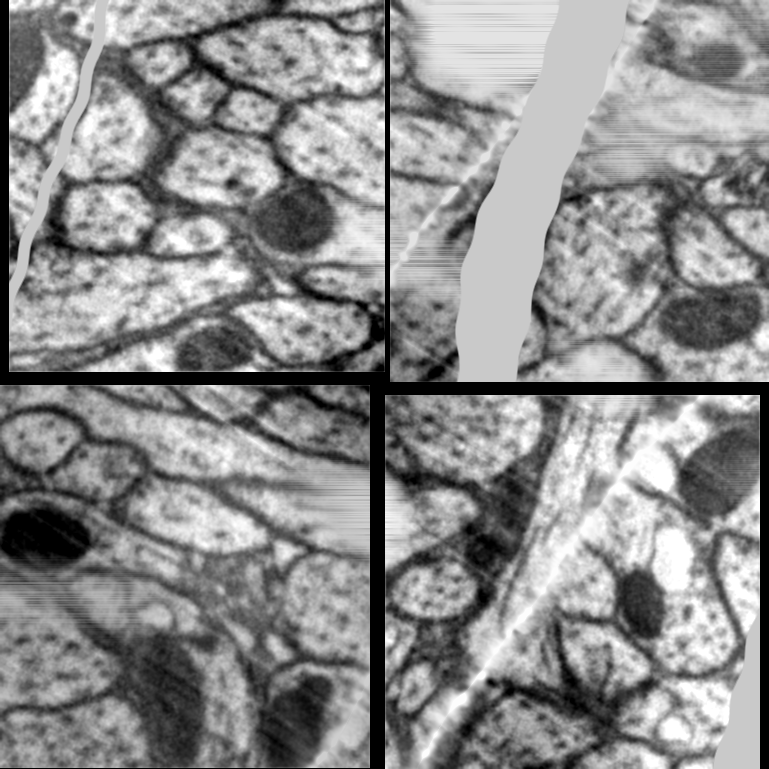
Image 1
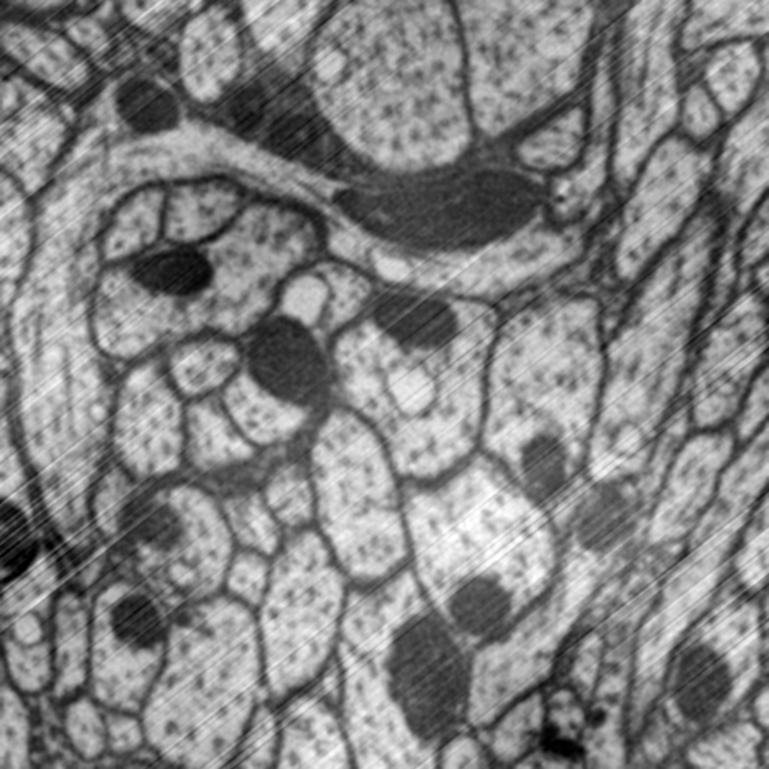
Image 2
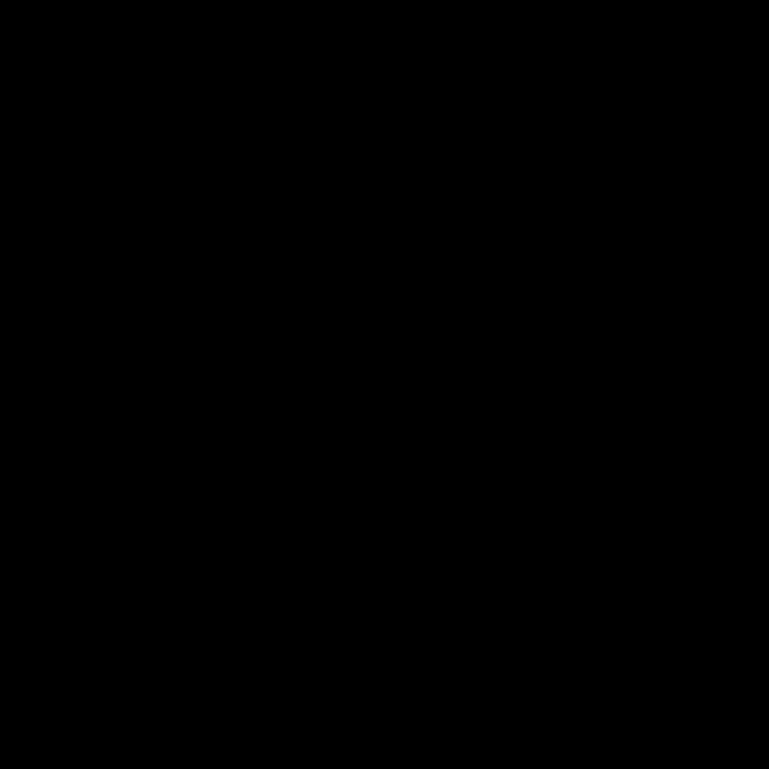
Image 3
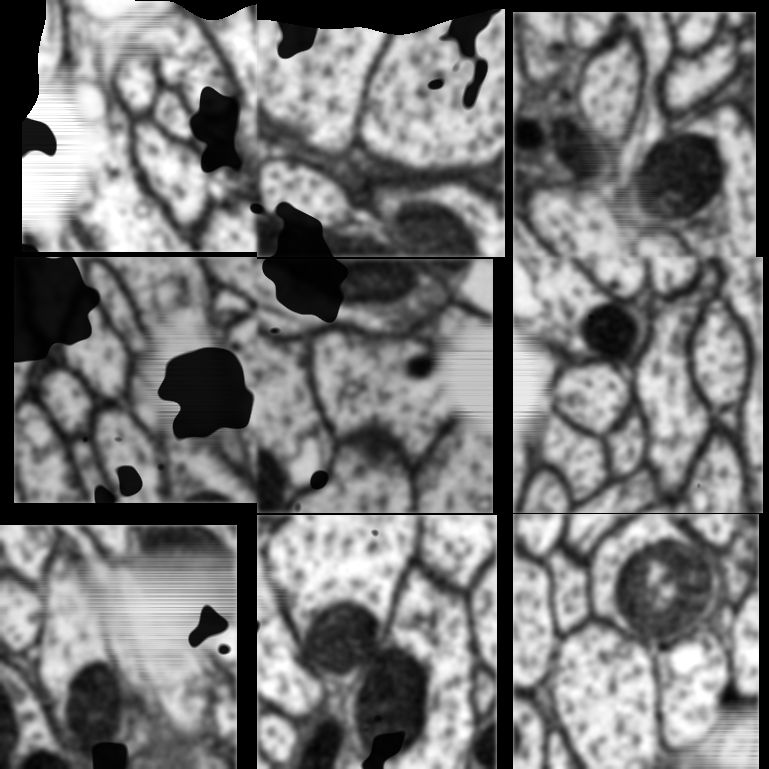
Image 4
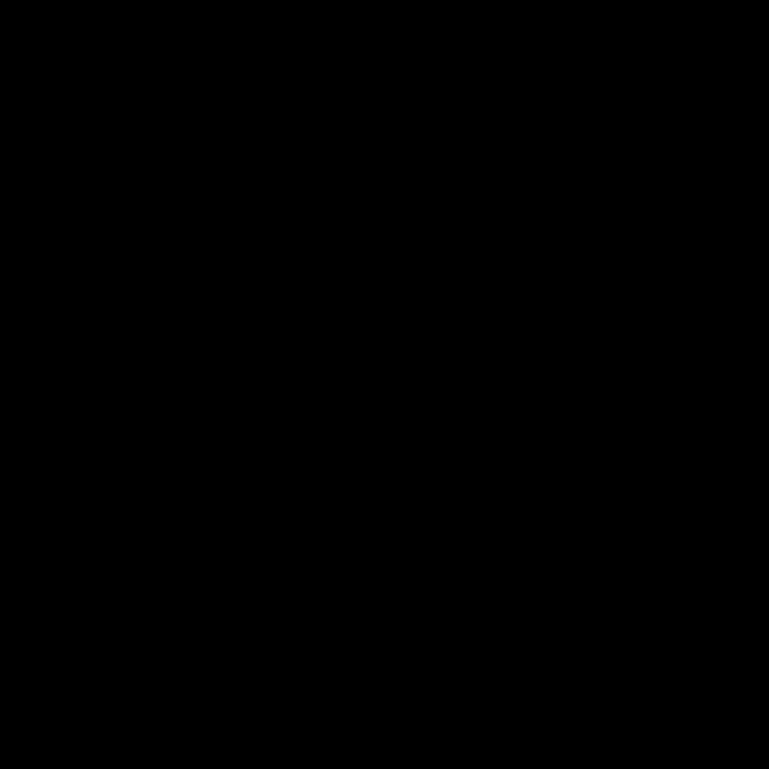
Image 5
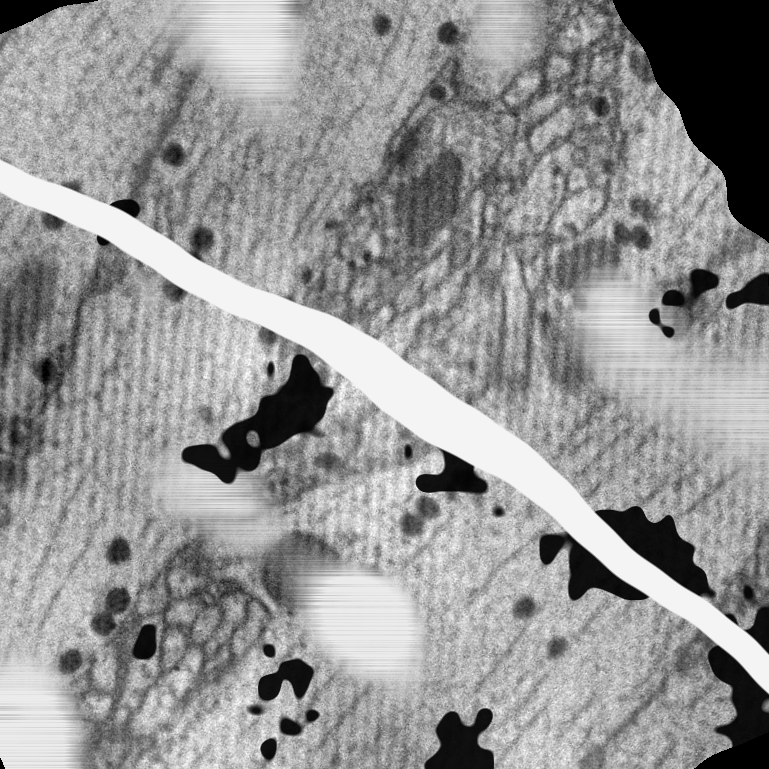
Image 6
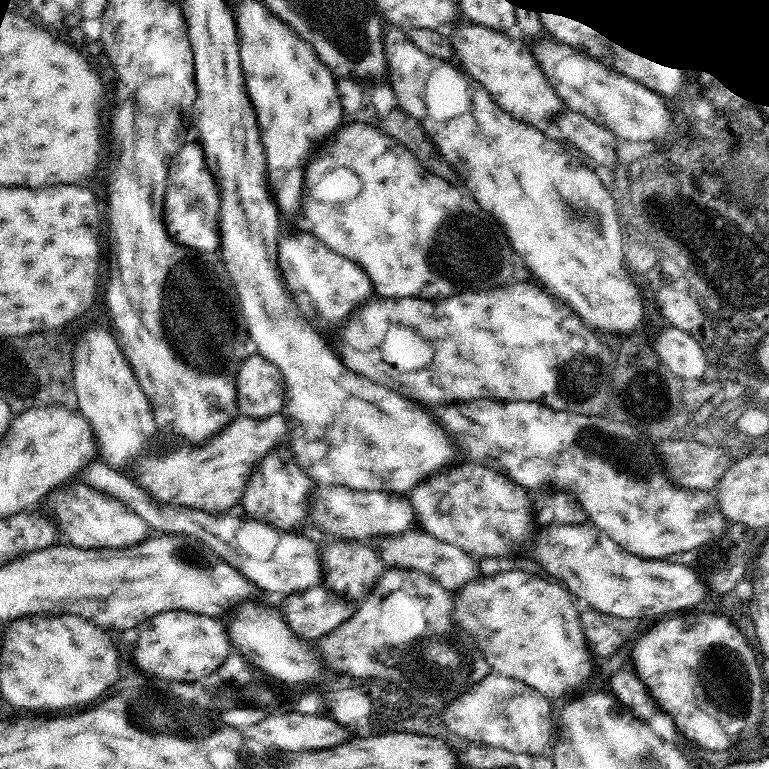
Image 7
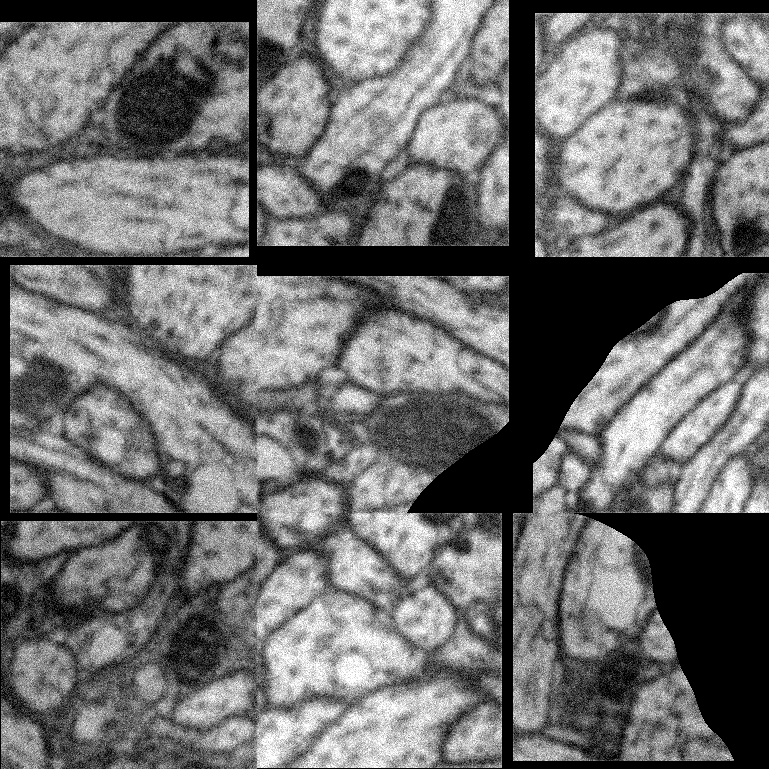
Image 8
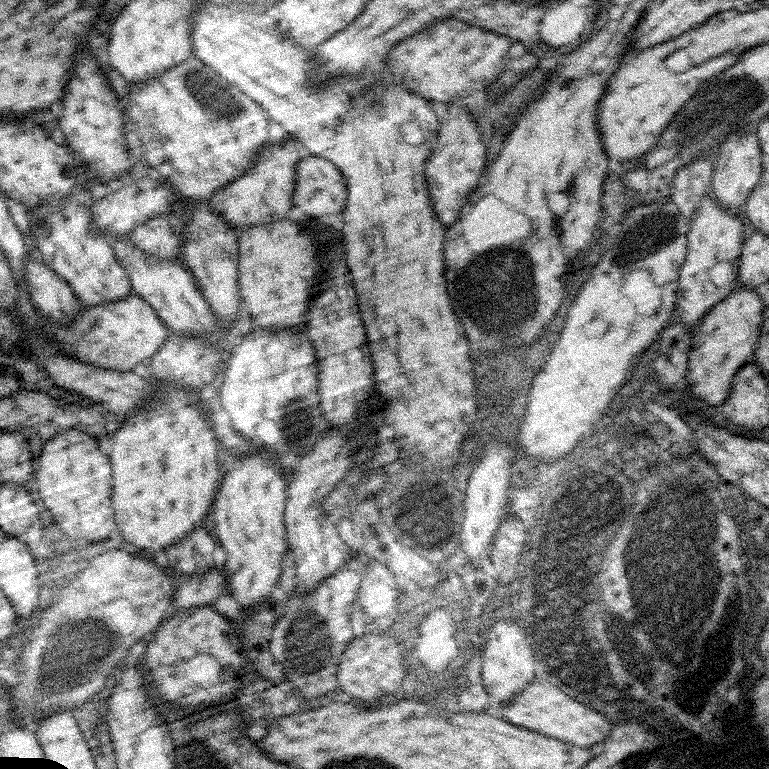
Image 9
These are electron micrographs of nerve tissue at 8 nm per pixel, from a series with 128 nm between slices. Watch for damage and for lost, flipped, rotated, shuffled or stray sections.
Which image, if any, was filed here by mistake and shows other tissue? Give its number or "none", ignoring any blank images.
6

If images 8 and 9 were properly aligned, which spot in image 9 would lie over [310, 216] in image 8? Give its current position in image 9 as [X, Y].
[133, 221]

